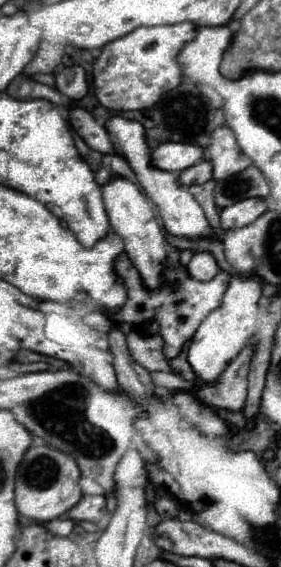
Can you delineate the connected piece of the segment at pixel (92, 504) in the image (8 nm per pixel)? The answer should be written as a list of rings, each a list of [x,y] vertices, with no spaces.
[[[82,496],[82,500],[66,514],[72,520],[90,520],[100,522],[100,512],[104,514],[106,496]]]

